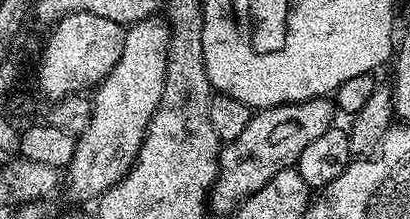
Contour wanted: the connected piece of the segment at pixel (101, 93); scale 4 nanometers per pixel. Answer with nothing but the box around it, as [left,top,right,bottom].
[66,18,168,201]

